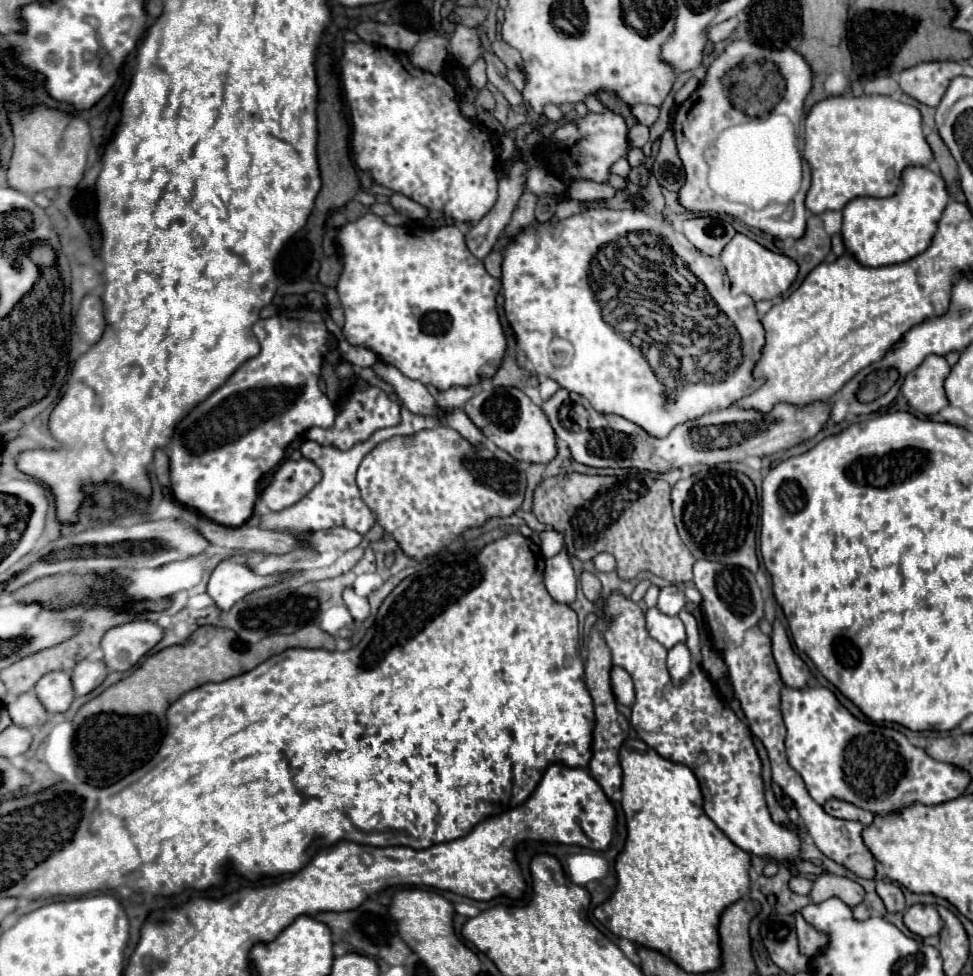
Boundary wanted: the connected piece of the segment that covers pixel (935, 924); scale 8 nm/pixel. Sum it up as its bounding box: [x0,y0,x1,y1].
[905,905,941,937]

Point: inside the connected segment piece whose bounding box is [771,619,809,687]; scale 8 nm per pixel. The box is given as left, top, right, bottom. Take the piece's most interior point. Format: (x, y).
(794, 672)

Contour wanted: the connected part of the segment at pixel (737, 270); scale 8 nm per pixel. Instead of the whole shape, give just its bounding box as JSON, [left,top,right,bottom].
[721,233,797,301]

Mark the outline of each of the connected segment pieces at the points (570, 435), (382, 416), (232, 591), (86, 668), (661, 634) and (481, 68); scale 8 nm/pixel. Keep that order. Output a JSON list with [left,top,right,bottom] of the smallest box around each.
[[543,389,829,473],[307,387,401,449],[207,559,283,611],[71,659,107,695],[645,607,687,649],[467,57,487,89]]

